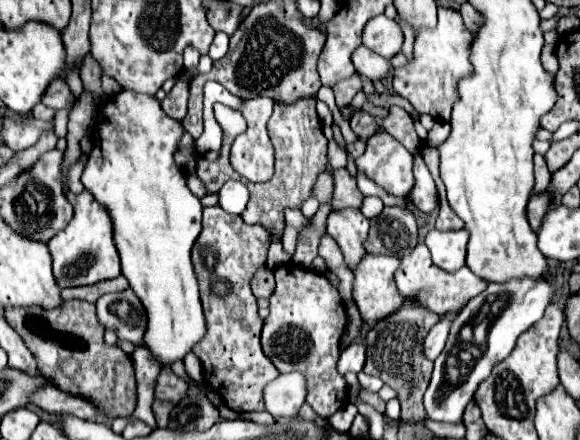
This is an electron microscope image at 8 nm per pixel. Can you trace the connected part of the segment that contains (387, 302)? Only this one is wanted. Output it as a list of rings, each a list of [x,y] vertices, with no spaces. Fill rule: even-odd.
[[[367,254],[365,260],[361,260],[359,268],[353,270],[353,274],[355,274],[353,300],[361,312],[363,322],[373,324],[373,322],[385,320],[387,316],[391,316],[393,312],[397,312],[403,306],[405,298],[399,294],[397,286],[393,284],[393,274],[399,268],[399,262],[401,260],[395,256],[371,256],[371,254]]]

